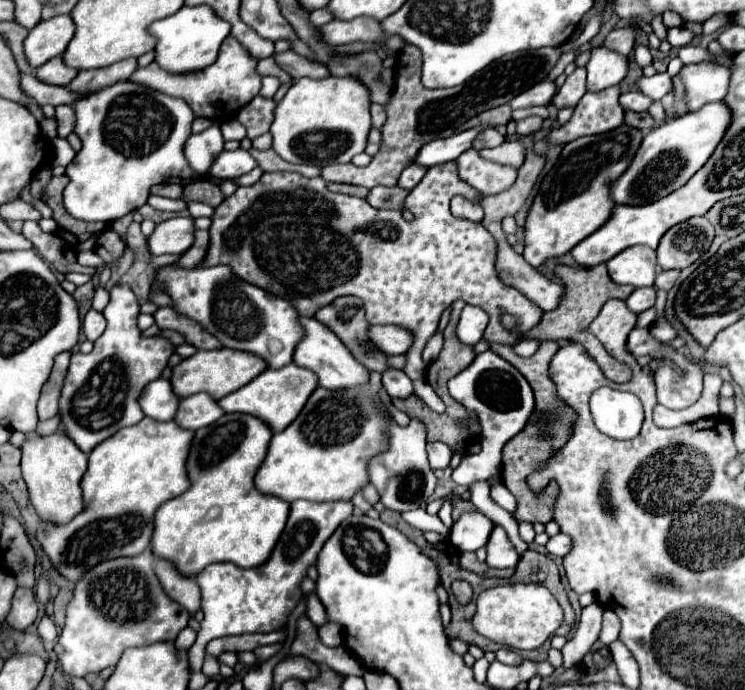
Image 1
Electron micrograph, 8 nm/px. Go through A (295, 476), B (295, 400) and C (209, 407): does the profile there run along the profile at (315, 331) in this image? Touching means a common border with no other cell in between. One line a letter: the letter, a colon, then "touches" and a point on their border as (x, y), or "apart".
A: touches (347, 388)
B: touches (307, 369)
C: apart

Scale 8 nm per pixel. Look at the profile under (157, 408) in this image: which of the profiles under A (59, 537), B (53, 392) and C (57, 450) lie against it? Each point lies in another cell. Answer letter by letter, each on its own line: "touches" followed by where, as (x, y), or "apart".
A: touches (157, 420)
B: apart
C: apart

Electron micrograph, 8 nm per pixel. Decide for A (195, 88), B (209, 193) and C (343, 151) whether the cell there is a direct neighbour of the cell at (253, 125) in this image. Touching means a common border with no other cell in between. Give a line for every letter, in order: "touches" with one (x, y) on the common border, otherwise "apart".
A: touches (244, 105)
B: apart
C: touches (273, 118)

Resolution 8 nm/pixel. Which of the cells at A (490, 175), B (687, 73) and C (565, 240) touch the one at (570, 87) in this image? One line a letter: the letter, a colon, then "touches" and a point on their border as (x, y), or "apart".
A: apart
B: apart
C: apart

